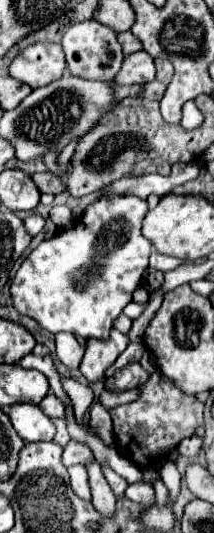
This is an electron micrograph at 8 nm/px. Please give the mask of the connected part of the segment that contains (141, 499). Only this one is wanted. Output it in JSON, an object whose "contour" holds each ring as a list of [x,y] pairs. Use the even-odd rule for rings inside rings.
{"contour":[[[139,483],[139,485],[127,487],[125,497],[131,499],[133,503],[141,503],[141,505],[153,505],[155,503],[155,491],[153,491],[153,487],[149,487],[149,483]]]}

